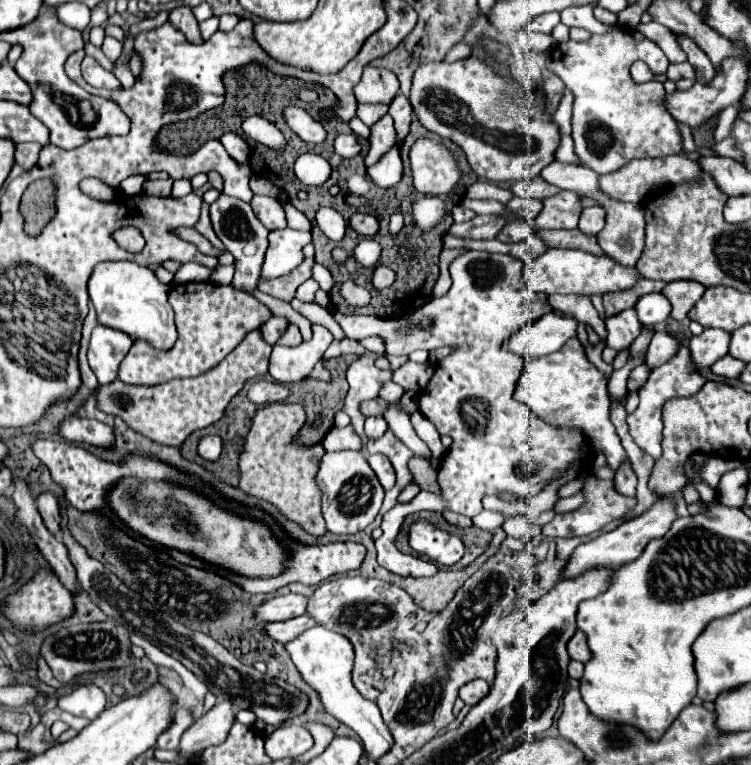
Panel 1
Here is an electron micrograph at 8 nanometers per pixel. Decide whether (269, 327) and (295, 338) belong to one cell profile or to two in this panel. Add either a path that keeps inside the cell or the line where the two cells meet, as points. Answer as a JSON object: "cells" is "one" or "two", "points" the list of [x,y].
{"cells":"two","points":[[277,344],[277,341],[284,335],[284,332],[289,328],[289,325],[291,324]]}

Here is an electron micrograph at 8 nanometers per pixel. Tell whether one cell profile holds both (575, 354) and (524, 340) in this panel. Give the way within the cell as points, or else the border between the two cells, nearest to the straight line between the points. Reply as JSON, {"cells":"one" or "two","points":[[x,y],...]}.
{"cells":"two","points":[[528,361],[559,351],[571,337],[577,336]]}

